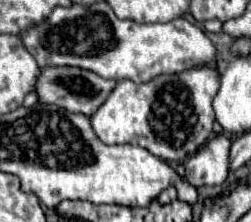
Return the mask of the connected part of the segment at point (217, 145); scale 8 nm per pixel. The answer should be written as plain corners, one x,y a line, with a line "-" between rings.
223,134
214,136
203,149
185,161
185,179
193,187
223,184
229,173
231,143

